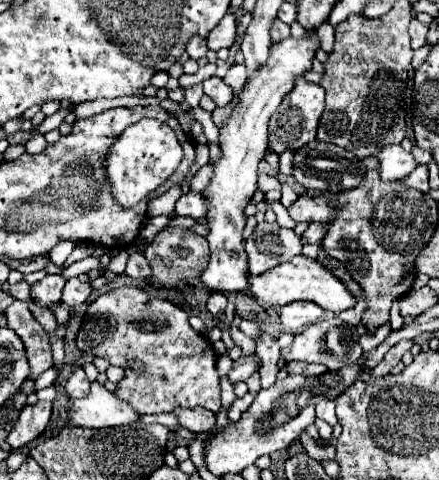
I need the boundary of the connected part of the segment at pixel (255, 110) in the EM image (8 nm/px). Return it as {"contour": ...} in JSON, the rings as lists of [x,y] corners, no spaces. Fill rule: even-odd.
{"contour":[[[307,34],[303,38],[285,38],[283,42],[271,42],[269,58],[255,74],[251,74],[237,96],[237,104],[227,116],[225,124],[219,128],[219,148],[221,158],[217,162],[209,162],[213,166],[213,176],[207,188],[201,192],[207,200],[207,242],[211,250],[211,258],[203,274],[199,276],[203,288],[207,292],[241,292],[245,290],[247,276],[247,254],[243,248],[243,228],[247,222],[245,206],[251,202],[257,190],[257,166],[267,152],[267,122],[271,114],[279,108],[285,94],[293,90],[295,78],[311,70],[315,52],[321,48],[321,42],[315,34]]]}

